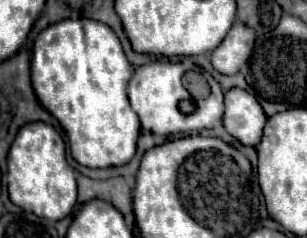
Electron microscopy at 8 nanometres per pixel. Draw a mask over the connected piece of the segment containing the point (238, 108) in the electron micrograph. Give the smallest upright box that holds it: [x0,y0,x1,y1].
[223,87,267,147]

